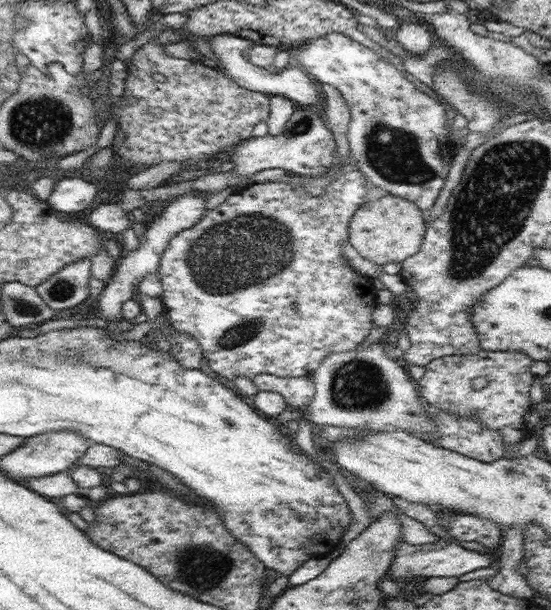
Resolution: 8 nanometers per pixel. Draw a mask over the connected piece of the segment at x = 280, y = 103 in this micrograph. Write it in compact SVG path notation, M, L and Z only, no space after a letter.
M270 96L268 121L257 124L252 131L252 137L281 135L284 132L284 126L295 112L296 106L296 102L288 97Z

